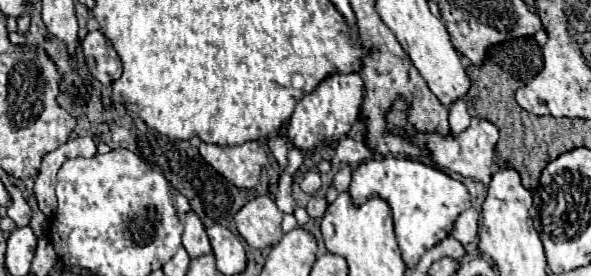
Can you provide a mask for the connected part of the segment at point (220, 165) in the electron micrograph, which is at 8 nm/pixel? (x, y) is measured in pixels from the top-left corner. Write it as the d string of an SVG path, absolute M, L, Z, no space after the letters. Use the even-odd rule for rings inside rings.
M255 140L239 146L201 144L199 152L225 180L247 190L259 184L261 170L267 164L267 152Z

